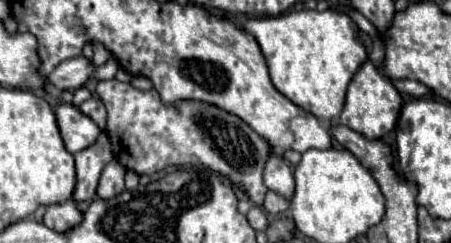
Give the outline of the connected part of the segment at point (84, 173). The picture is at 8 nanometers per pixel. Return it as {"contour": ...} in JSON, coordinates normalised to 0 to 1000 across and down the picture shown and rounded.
{"contour":[[[228,539],[211,597],[175,621],[166,646],[166,704],[171,704],[171,753],[162,786],[162,827],[202,827],[211,811],[211,778],[220,753],[220,720],[233,695],[242,663],[251,663],[246,588],[237,572],[237,547]]]}

